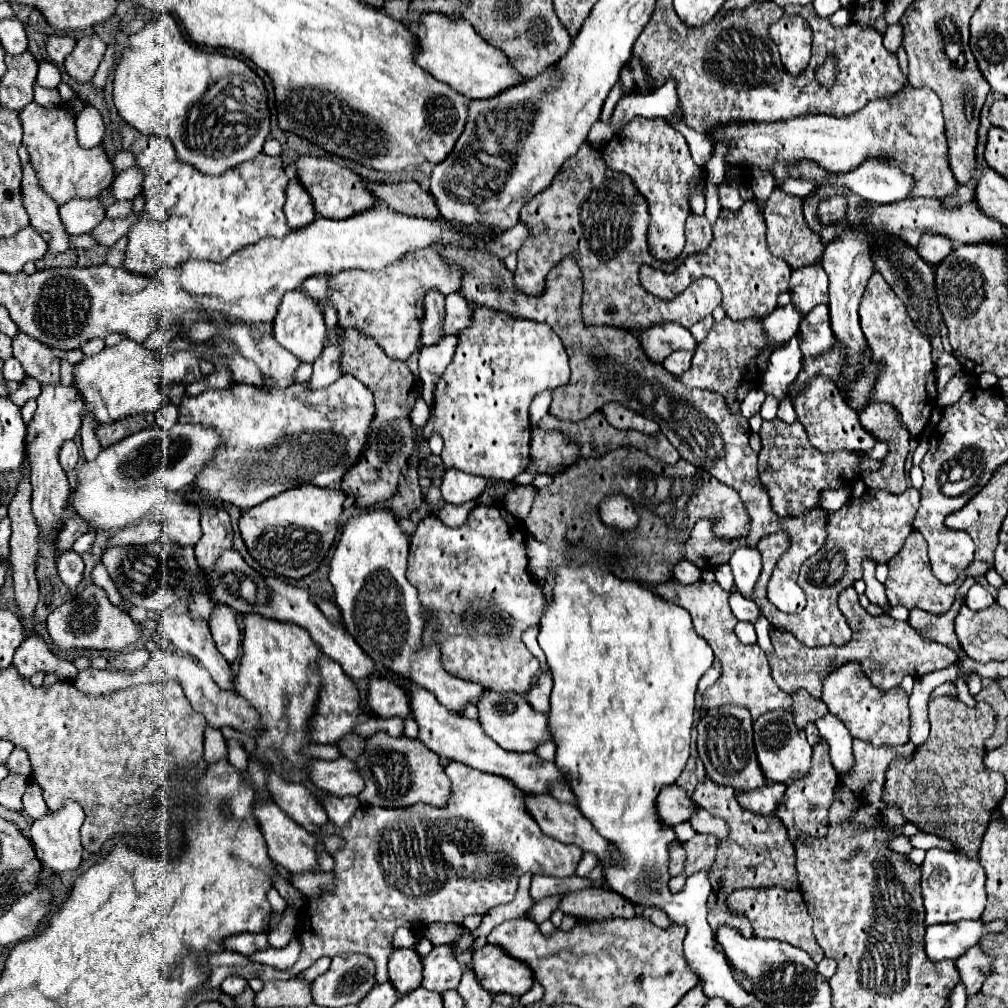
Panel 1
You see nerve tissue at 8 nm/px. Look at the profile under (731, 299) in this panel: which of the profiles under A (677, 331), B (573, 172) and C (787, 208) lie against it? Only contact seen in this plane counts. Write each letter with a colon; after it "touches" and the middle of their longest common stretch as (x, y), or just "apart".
A: apart
B: touches (682, 291)
C: touches (768, 247)

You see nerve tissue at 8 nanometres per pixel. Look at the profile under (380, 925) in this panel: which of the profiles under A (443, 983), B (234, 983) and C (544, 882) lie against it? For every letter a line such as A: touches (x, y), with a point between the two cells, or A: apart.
A: apart
B: touches (233, 975)
C: touches (553, 876)

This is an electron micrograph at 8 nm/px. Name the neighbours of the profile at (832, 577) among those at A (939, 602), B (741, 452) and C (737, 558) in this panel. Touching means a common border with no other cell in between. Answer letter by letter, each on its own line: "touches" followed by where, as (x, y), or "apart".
A: touches (902, 547)
B: touches (800, 568)
C: touches (760, 571)

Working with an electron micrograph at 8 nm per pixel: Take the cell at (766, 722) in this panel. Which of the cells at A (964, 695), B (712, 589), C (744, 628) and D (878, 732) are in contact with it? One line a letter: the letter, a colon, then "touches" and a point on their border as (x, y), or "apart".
A: apart
B: touches (774, 709)
C: apart
D: apart

